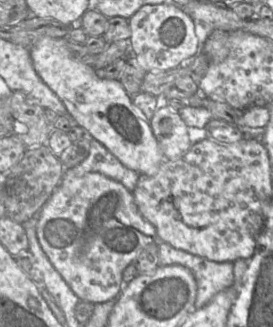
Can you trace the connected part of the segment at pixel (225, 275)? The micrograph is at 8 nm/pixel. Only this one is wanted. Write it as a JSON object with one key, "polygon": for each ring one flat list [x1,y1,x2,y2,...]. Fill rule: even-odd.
{"polygon":[[163,241,158,242,159,263,181,265,189,269,197,282,194,308,205,306,216,294,234,284,233,262,215,262,204,257,177,249]]}

